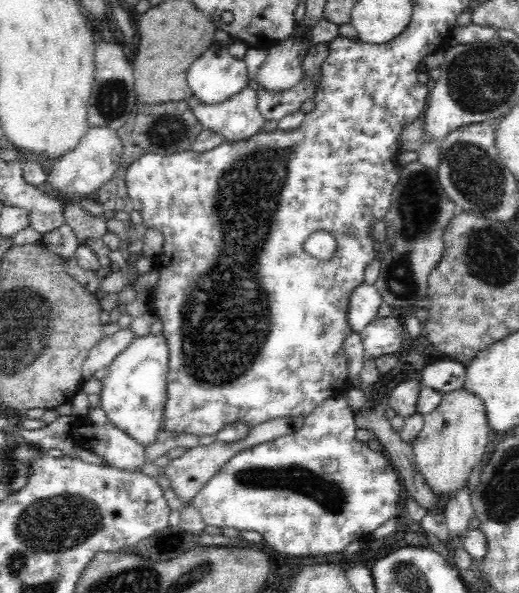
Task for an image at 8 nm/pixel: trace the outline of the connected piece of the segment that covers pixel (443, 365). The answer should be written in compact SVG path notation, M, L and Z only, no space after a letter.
M437 357L422 372L423 384L441 393L458 390L465 383L466 367L450 358Z

